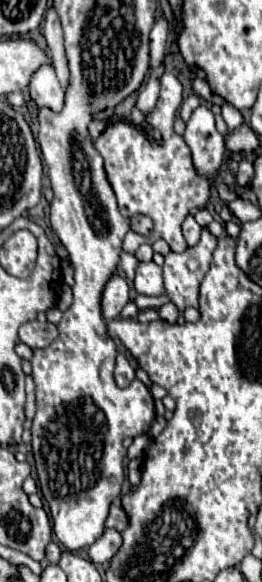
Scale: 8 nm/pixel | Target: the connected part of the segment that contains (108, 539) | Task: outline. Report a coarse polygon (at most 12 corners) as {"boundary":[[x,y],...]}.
{"boundary":[[105,530],[91,544],[89,558],[105,564],[119,552],[123,536]]}

